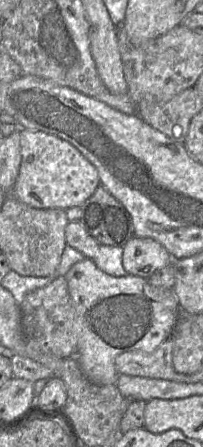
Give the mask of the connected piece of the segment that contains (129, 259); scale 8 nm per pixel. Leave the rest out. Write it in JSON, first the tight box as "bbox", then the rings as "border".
{"bbox":[122,236,174,280],"border":[[[134,236],[122,249],[122,266],[127,275],[145,280],[174,261],[161,245],[148,238]]]}

